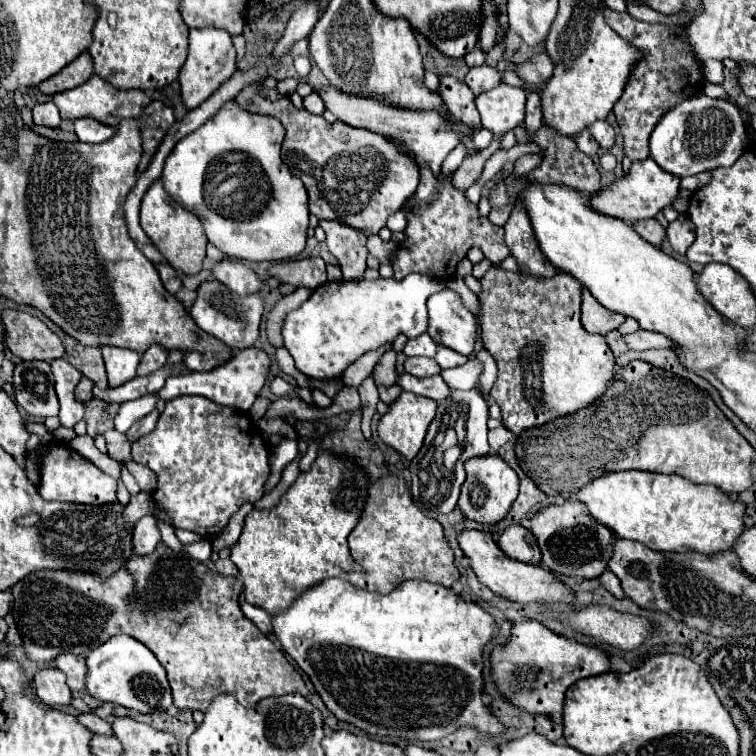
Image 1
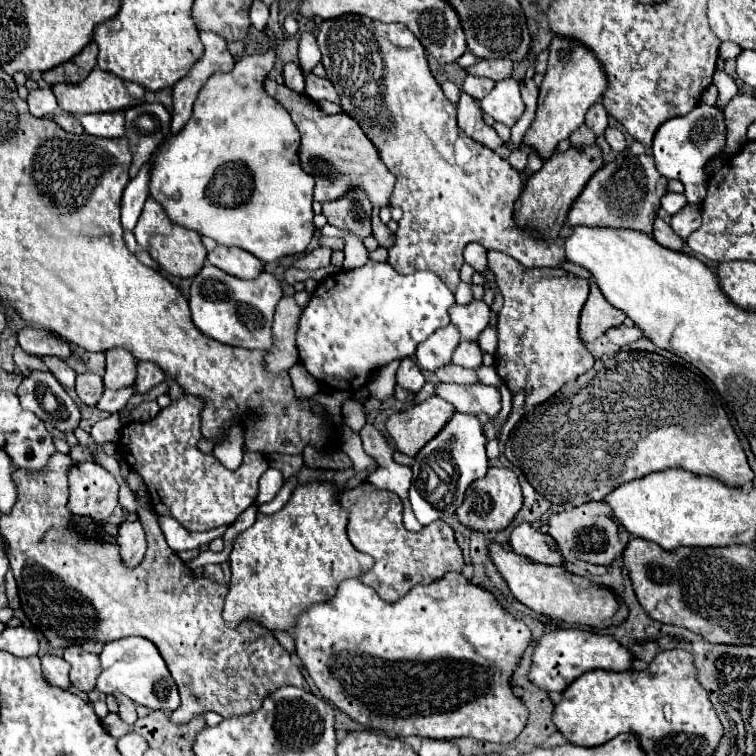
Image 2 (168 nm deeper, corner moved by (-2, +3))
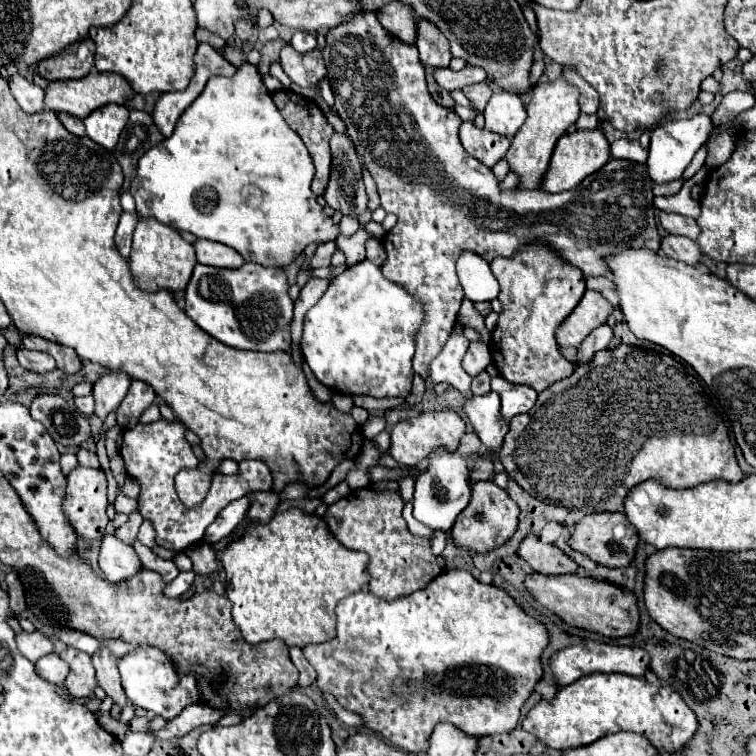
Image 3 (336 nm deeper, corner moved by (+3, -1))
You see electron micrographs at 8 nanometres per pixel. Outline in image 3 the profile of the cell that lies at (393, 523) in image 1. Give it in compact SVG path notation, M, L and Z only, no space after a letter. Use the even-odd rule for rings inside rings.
M371 488L353 490L349 496L331 504L323 520L329 524L333 536L349 550L359 550L369 554L369 592L381 600L397 600L415 590L425 588L433 578L437 578L447 568L443 556L431 552L431 540L413 536L401 516L403 498L399 492L383 490L375 492Z

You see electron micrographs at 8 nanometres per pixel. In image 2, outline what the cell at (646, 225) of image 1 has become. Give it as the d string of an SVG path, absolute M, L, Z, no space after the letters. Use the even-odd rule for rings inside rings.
M656 218L656 222L654 222L654 234L652 234L652 236L654 236L654 240L656 240L660 246L664 246L664 248L678 250L678 252L682 252L682 248L684 248L684 240L678 238L676 232L670 228L670 224L662 222L660 218Z

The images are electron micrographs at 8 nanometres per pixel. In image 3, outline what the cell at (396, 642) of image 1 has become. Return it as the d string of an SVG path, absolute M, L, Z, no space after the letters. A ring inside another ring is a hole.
M447 570L443 574L439 574L429 586L425 586L423 590L417 590L409 596L403 596L403 598L397 598L393 602L385 602L385 600L379 600L377 596L373 596L371 592L365 592L365 590L359 590L359 592L353 592L349 596L345 596L339 604L337 604L337 636L327 640L327 642L321 642L321 644L307 644L303 648L303 654L305 658L309 660L309 664L315 668L317 672L317 686L335 696L335 700L349 712L353 714L359 714L363 718L363 726L369 728L371 732L375 734L381 734L383 738L387 738L393 746L397 748L403 748L407 752L413 752L413 754L419 754L419 752L425 752L427 748L427 738L429 734L433 732L433 728L439 724L439 722L449 722L453 724L455 728L459 728L461 732L469 734L469 736L475 736L475 738L481 738L481 736L495 736L495 734L509 734L515 730L515 726L519 724L519 716L521 716L521 706L523 702L531 696L535 684L539 682L541 678L541 664L539 664L539 656L543 652L543 648L547 646L549 642L549 634L545 630L543 624L539 624L537 620L533 620L531 616L527 616L515 602L513 598L509 598L505 594L505 590L501 588L495 588L495 586L485 586L481 582L477 582L469 572L465 570Z

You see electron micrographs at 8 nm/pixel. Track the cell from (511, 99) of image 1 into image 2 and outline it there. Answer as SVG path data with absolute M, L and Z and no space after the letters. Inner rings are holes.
M512 78L496 82L494 90L480 100L480 108L490 114L496 122L514 126L524 112L524 102L520 98L520 84Z

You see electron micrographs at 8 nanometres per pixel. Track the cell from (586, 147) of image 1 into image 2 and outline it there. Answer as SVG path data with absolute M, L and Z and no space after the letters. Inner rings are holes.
M600 102L592 104L590 110L586 112L586 124L588 124L588 128L594 130L596 136L606 130L606 126L608 126L608 114L606 114L606 110L604 110L604 106Z

